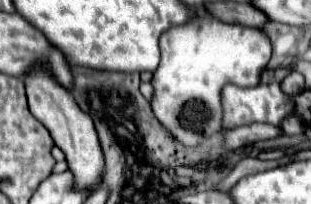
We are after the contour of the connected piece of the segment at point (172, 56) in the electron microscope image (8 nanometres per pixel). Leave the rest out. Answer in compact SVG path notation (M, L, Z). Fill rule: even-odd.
M213 17L195 19L181 27L173 27L161 37L161 63L153 73L155 95L151 107L163 125L175 135L175 139L187 147L199 145L203 139L221 131L221 89L225 83L235 83L241 87L253 87L259 83L259 73L271 57L271 45L261 29L251 29L243 25L229 25Z

